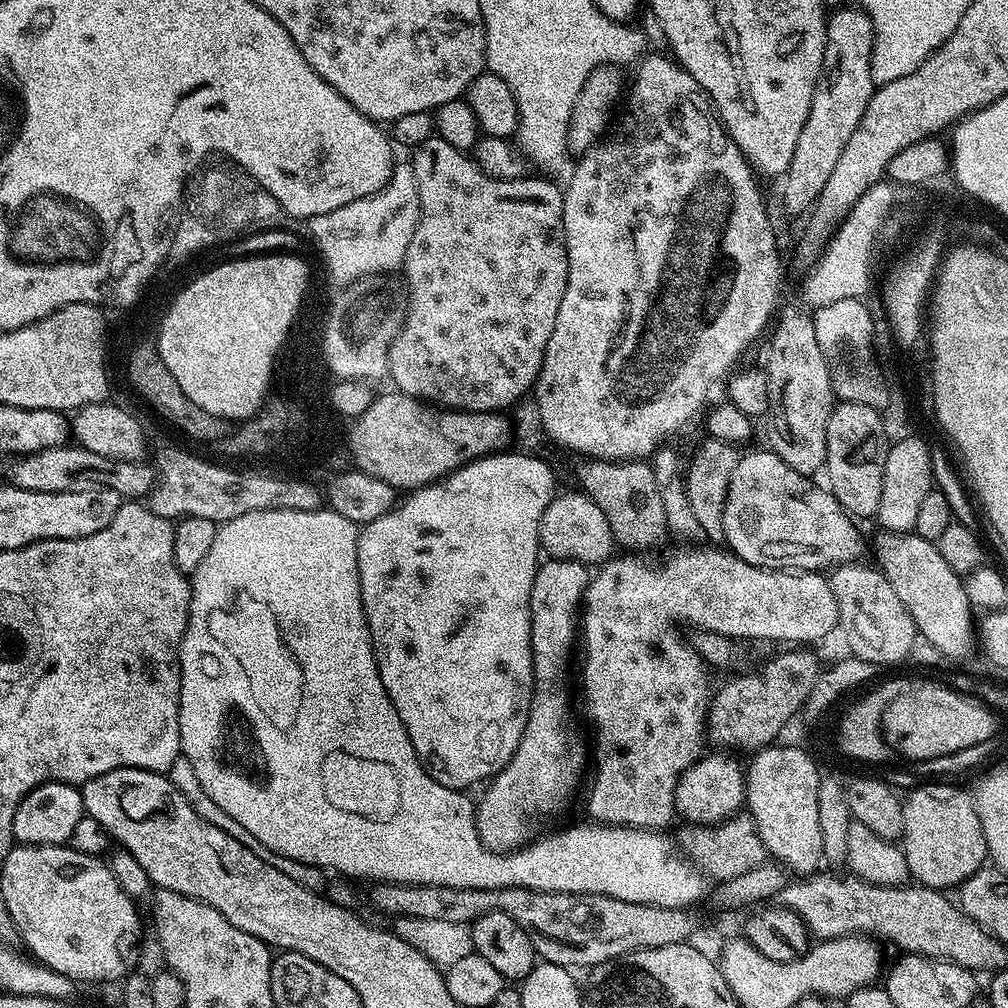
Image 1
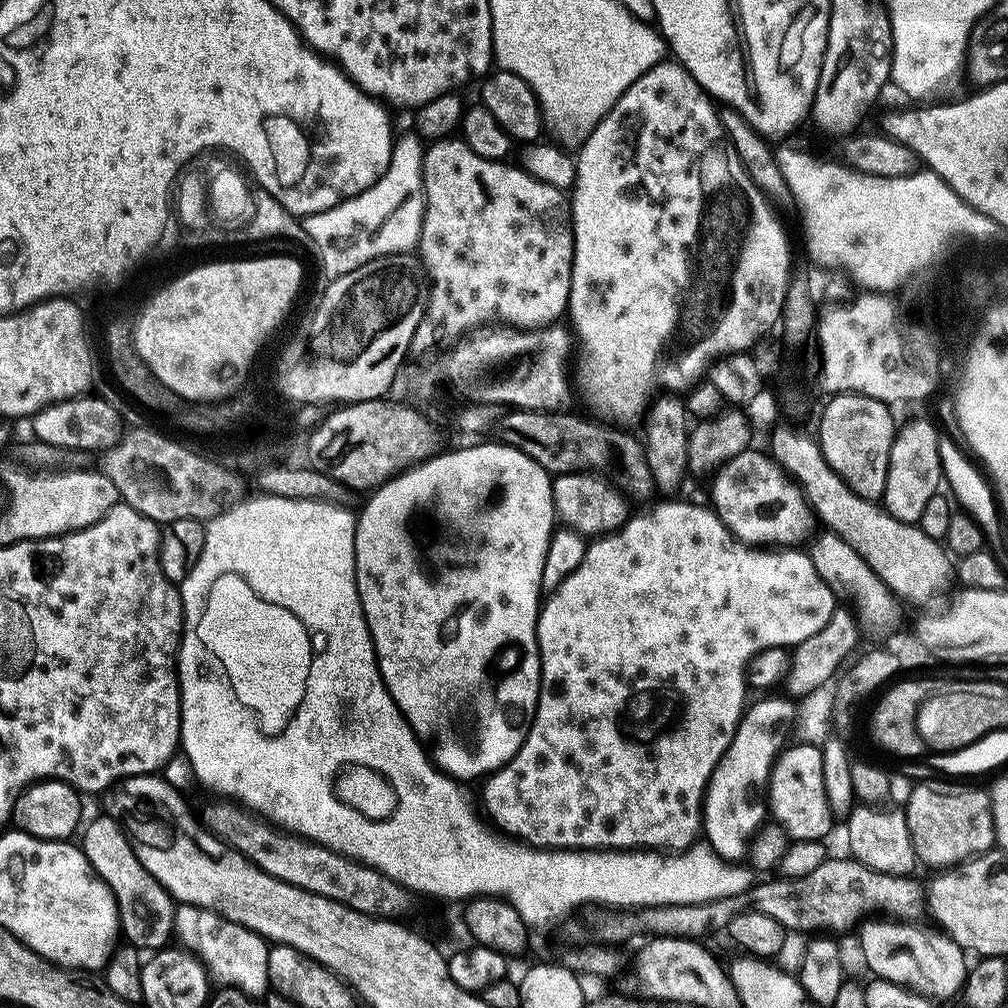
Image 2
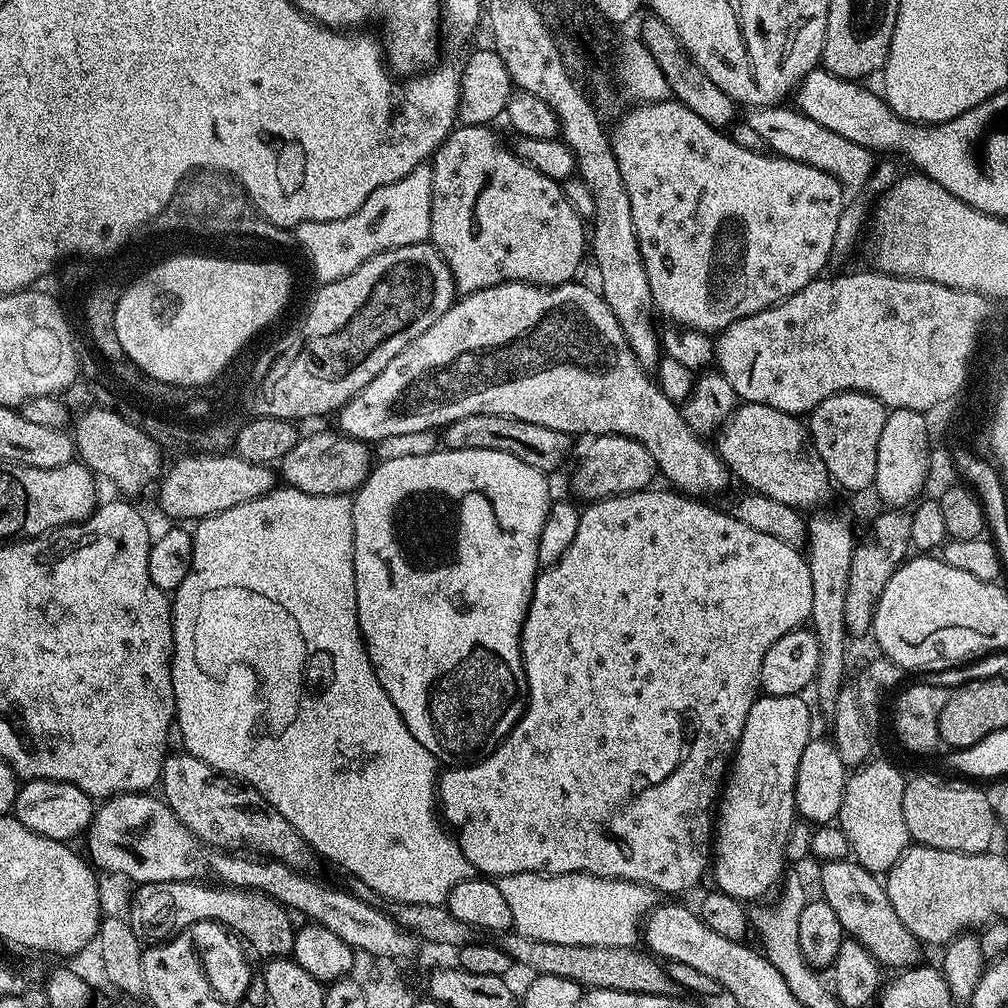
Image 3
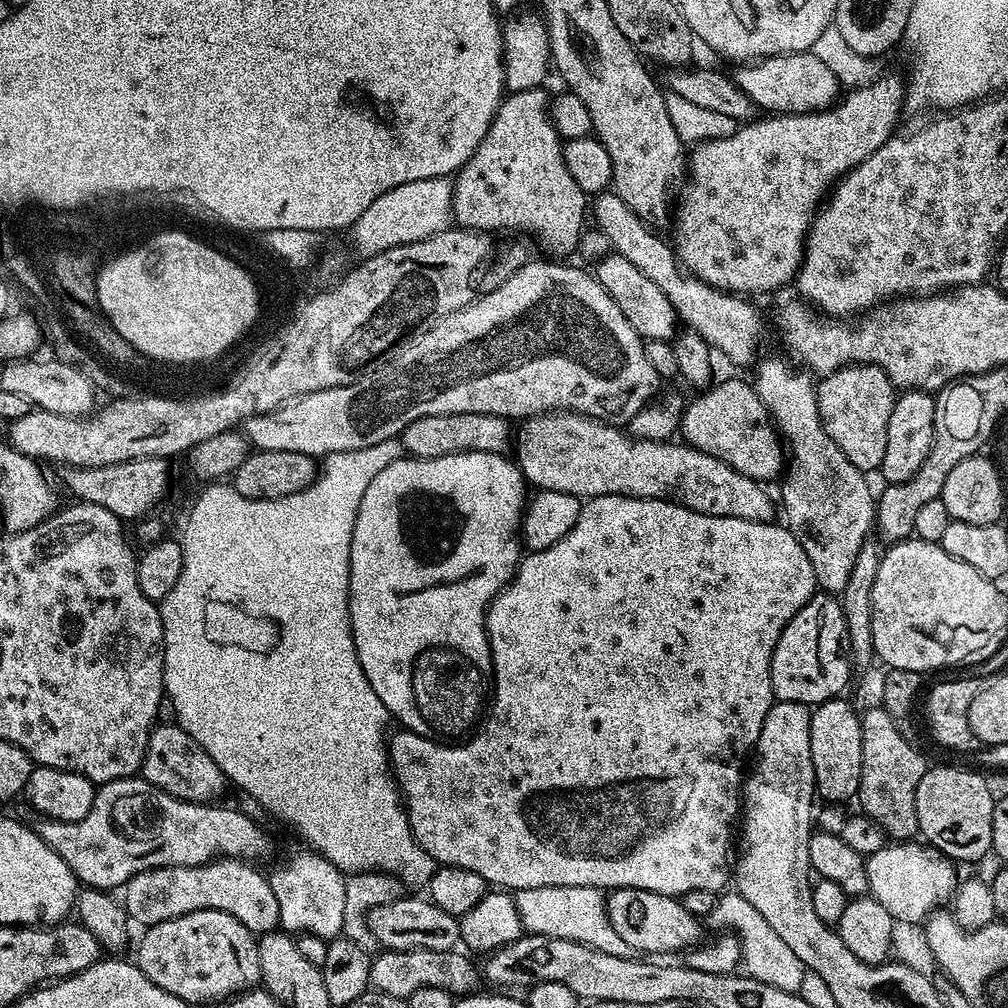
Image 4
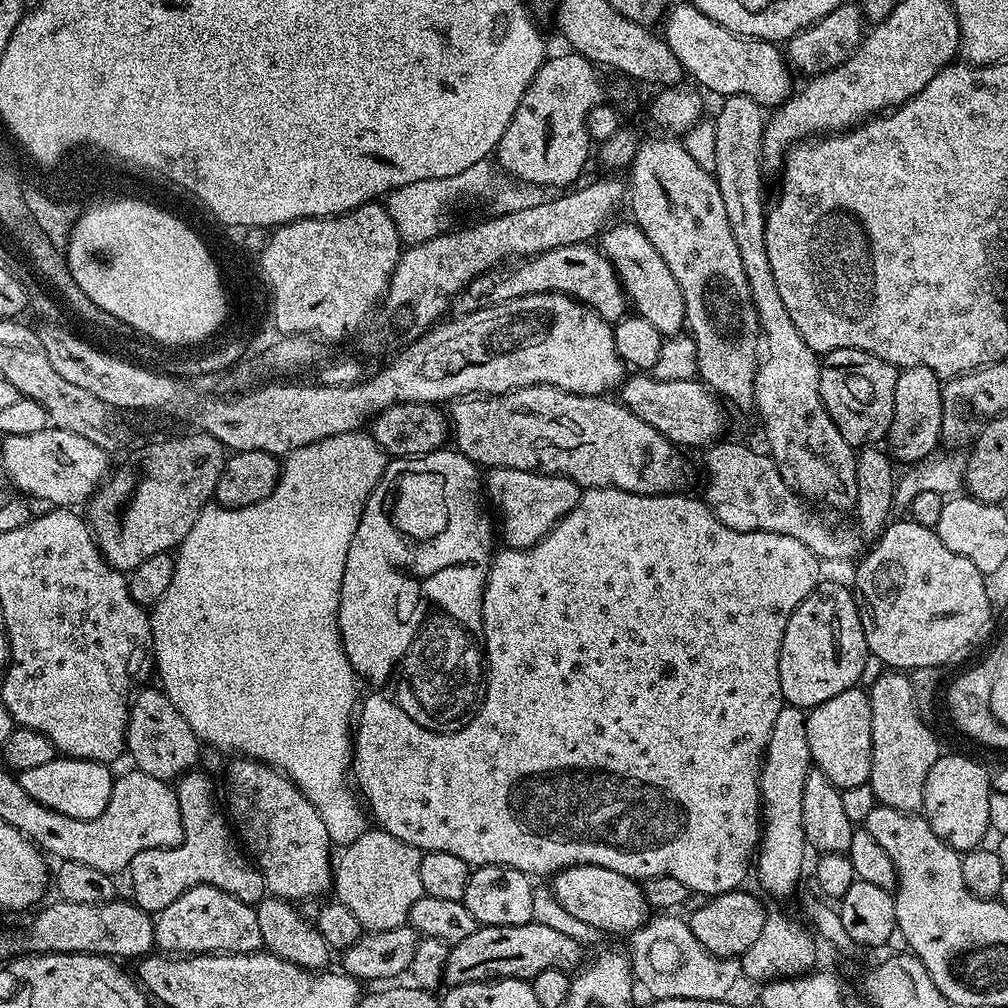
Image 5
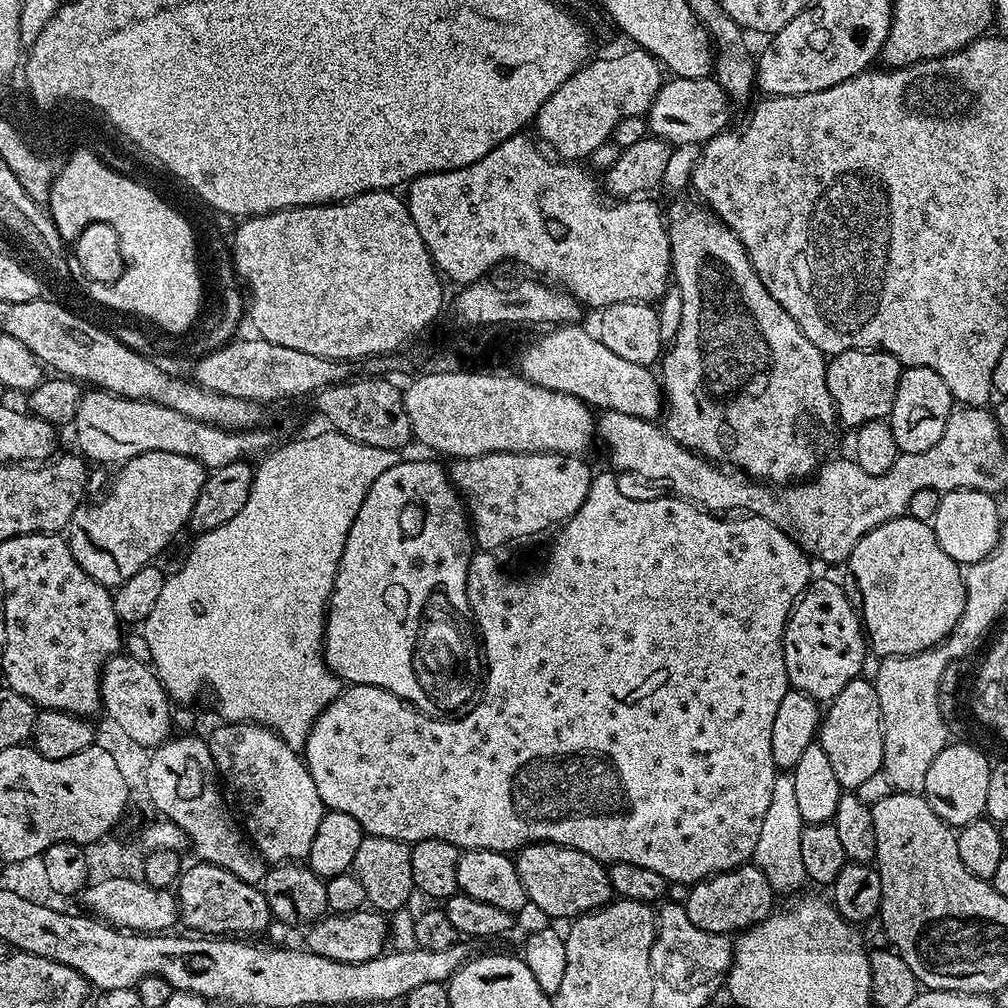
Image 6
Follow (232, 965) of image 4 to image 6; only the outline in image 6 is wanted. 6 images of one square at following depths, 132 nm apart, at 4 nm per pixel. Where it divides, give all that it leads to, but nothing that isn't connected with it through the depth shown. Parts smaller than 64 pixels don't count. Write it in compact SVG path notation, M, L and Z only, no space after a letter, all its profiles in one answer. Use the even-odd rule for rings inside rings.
M197 861L192 864L181 871L176 883L180 922L188 927L185 929L206 936L251 936L271 925L269 904L261 887L242 882L228 870L212 863Z

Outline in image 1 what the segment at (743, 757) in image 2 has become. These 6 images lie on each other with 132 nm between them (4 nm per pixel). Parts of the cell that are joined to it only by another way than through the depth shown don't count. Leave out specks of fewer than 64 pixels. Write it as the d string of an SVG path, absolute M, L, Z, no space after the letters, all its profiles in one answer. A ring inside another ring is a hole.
M701 755L680 775L676 784L676 806L689 825L715 825L736 816L746 804L746 772L732 756Z

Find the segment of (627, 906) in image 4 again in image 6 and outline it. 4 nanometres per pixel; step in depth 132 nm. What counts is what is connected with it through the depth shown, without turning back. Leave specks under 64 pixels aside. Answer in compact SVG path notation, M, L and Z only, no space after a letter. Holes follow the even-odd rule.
M541 842L521 848L514 859L531 907L548 916L575 918L585 912L595 912L613 899L608 868L590 858L590 854L582 854L582 850L567 848L565 844Z

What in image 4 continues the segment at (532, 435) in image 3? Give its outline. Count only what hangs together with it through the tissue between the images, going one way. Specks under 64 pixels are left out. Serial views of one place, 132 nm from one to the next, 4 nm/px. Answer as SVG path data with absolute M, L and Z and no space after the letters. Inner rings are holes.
M463 412L462 414L430 414L426 418L418 418L410 422L400 433L398 439L404 445L404 451L409 457L418 460L442 458L459 452L498 452L503 453L504 447L509 447L510 437L514 428L503 416L487 416Z

